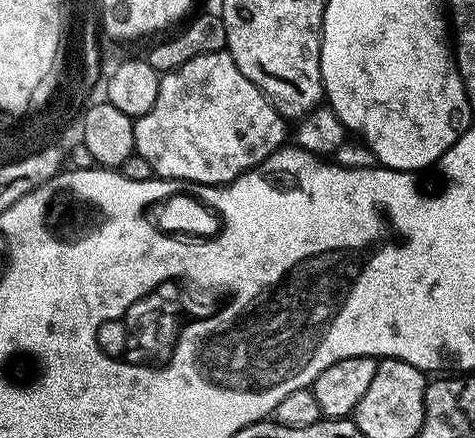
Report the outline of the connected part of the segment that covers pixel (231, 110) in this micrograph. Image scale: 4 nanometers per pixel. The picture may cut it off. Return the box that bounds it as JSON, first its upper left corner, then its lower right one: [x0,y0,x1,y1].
[134,51,287,185]

